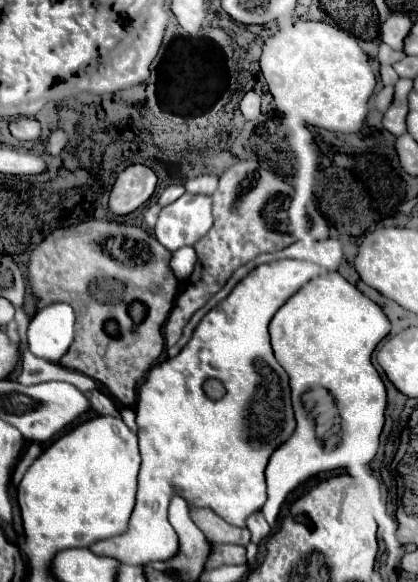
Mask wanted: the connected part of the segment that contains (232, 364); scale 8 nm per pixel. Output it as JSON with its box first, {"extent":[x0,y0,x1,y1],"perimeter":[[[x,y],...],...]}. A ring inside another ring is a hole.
{"extent":[90,259,322,565],"perimeter":[[[296,259],[258,265],[230,291],[226,299],[222,299],[214,309],[206,313],[206,317],[202,317],[190,341],[176,357],[166,359],[164,363],[150,369],[146,381],[138,391],[136,403],[136,423],[142,455],[136,507],[132,511],[128,531],[94,543],[90,547],[92,553],[114,557],[124,565],[162,561],[176,555],[176,531],[168,521],[168,503],[172,495],[182,495],[186,501],[198,507],[210,507],[216,515],[234,527],[246,527],[248,515],[262,509],[266,501],[266,463],[274,453],[274,447],[288,441],[296,427],[290,405],[288,375],[272,353],[268,323],[300,287],[304,287],[320,273],[322,267]],[[206,379],[220,379],[224,383],[226,395],[220,401],[212,401],[204,395],[202,385]]]}

